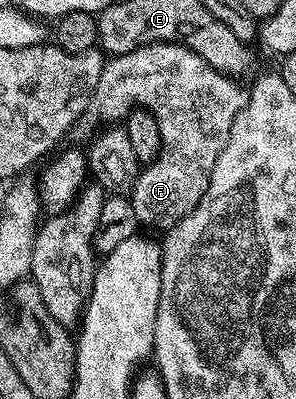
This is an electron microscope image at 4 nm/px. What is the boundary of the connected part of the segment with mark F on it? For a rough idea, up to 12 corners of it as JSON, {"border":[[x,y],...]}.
{"border":[[182,44],[103,63],[88,109],[156,118],[128,196],[169,230],[204,198],[247,89]]}

